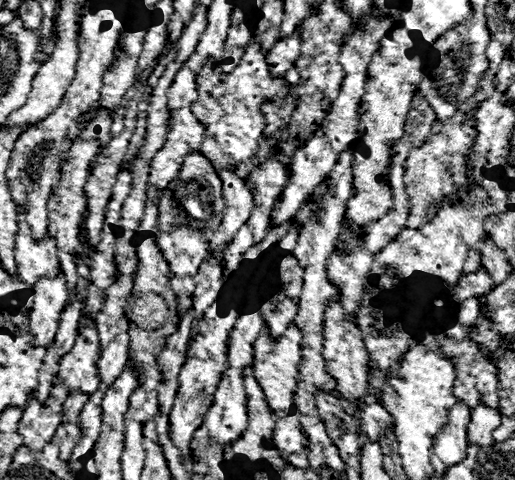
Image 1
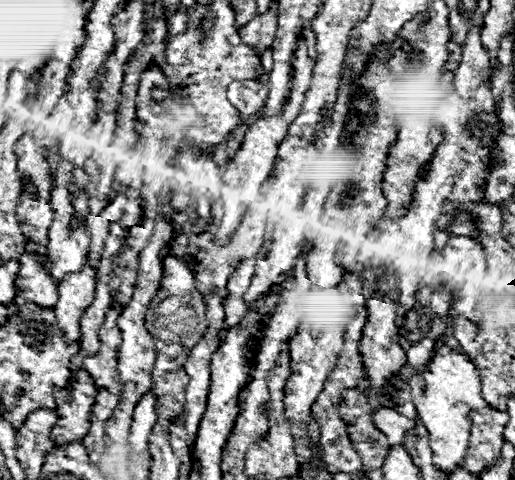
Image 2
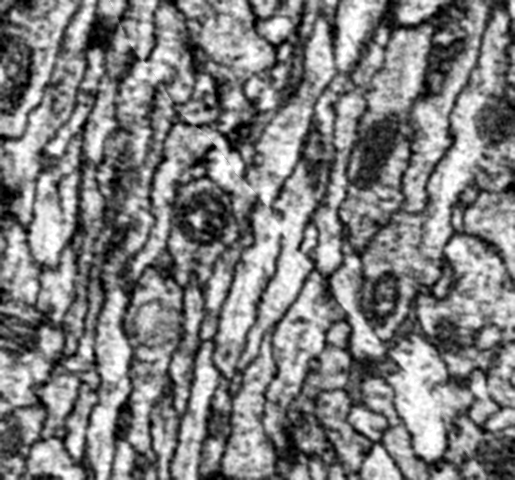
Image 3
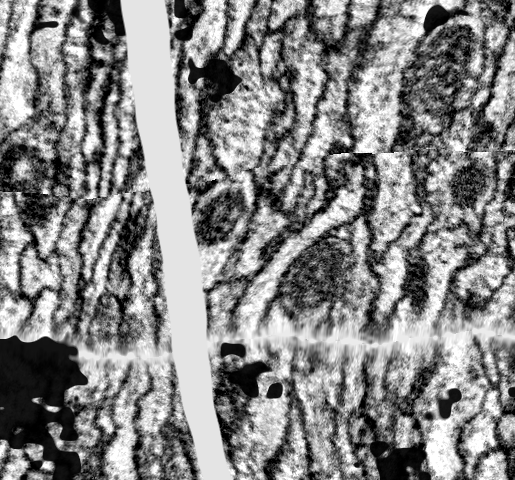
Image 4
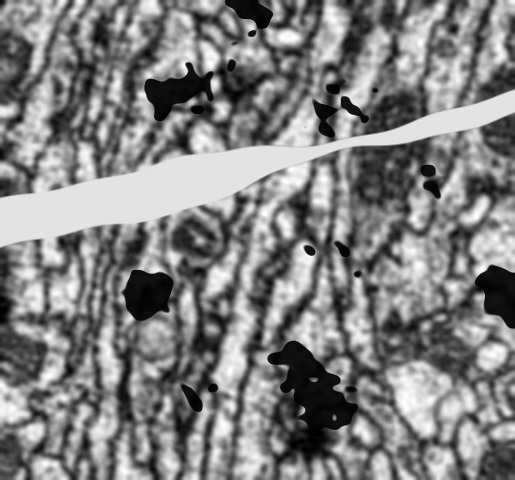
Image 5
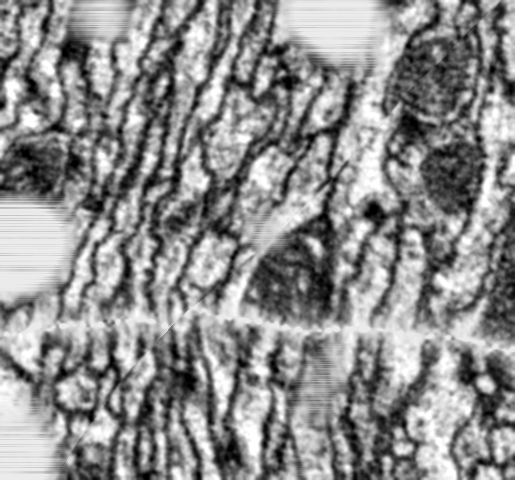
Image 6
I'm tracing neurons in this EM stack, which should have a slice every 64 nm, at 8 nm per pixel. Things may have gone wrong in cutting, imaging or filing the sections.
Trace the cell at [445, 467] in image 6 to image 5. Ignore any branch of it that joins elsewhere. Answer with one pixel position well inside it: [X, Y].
[417, 386]

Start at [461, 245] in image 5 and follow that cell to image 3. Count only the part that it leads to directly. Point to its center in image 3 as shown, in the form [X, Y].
[482, 294]

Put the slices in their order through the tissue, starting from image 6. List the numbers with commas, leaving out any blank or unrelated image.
6, 4, 1, 2, 3, 5

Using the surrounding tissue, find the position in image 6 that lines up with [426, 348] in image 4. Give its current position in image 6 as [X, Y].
[409, 361]

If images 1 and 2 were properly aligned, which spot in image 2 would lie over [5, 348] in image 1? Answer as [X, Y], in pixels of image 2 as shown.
[28, 355]

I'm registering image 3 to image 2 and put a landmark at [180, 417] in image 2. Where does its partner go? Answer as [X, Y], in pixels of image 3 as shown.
[160, 421]

